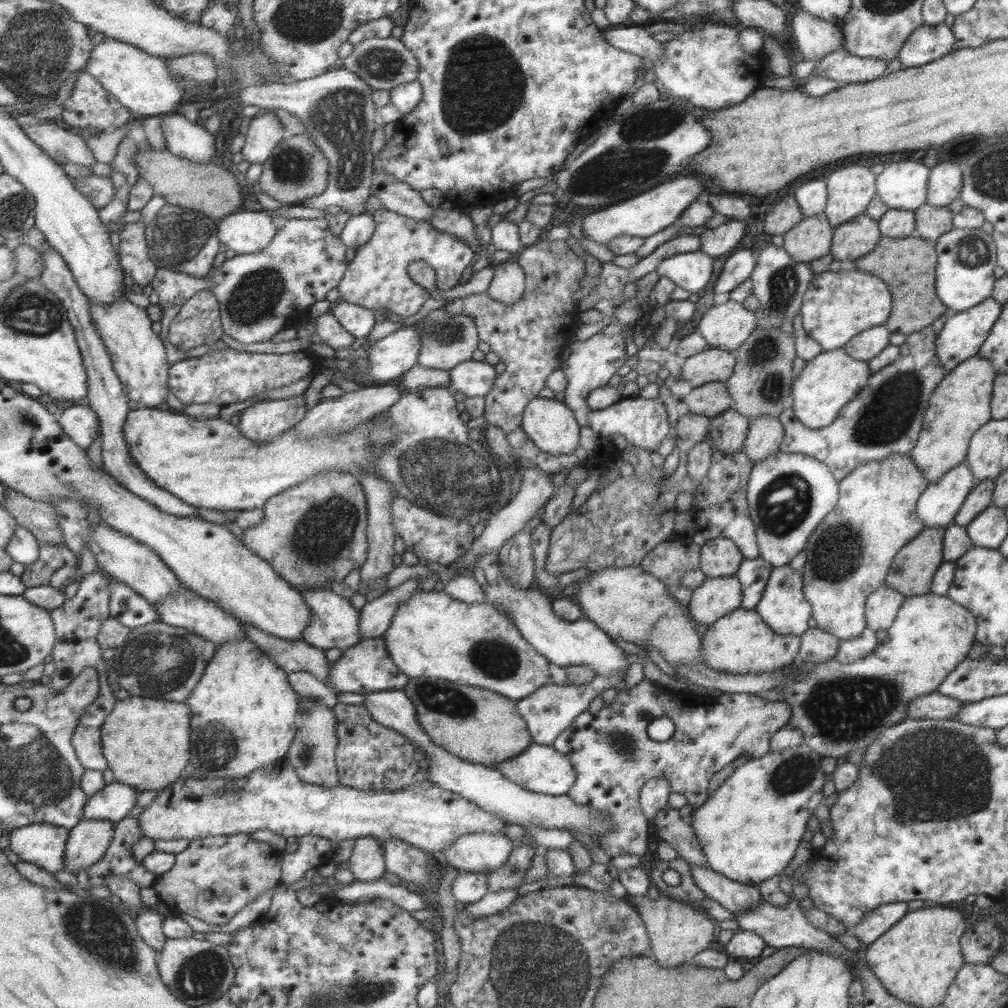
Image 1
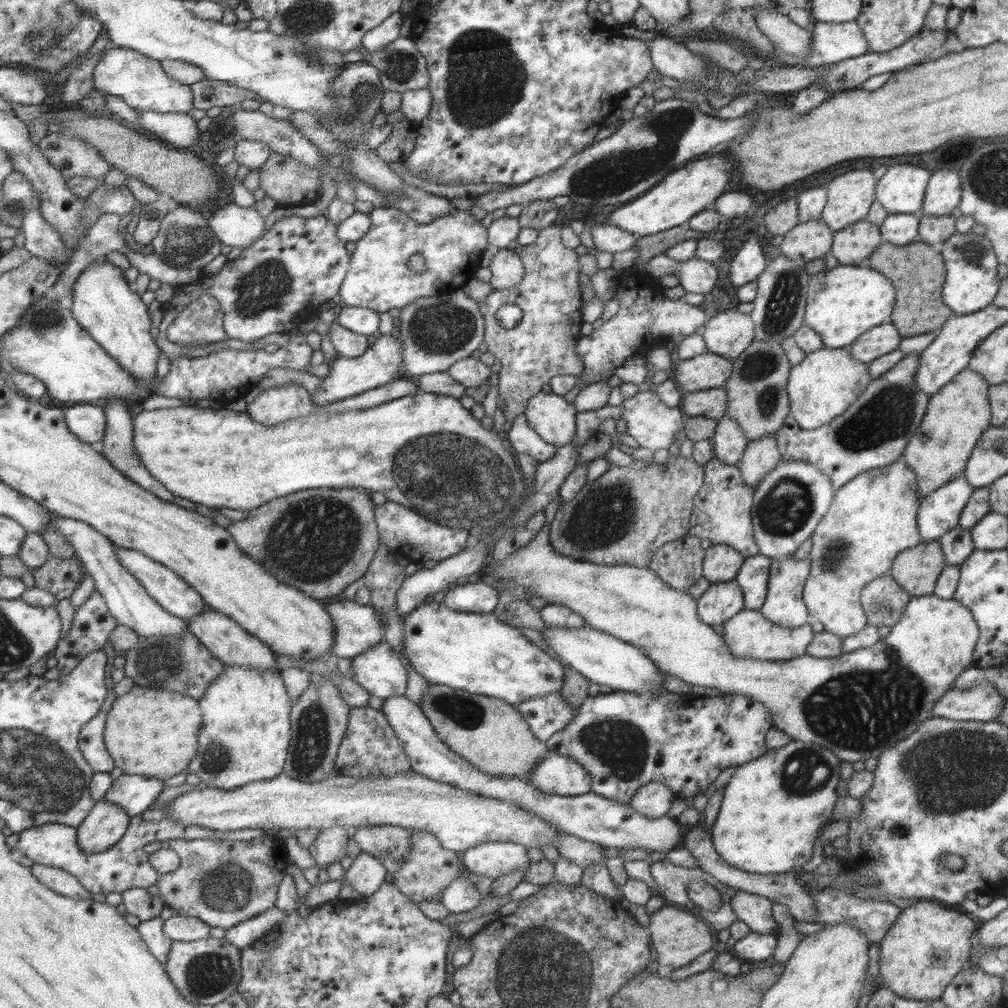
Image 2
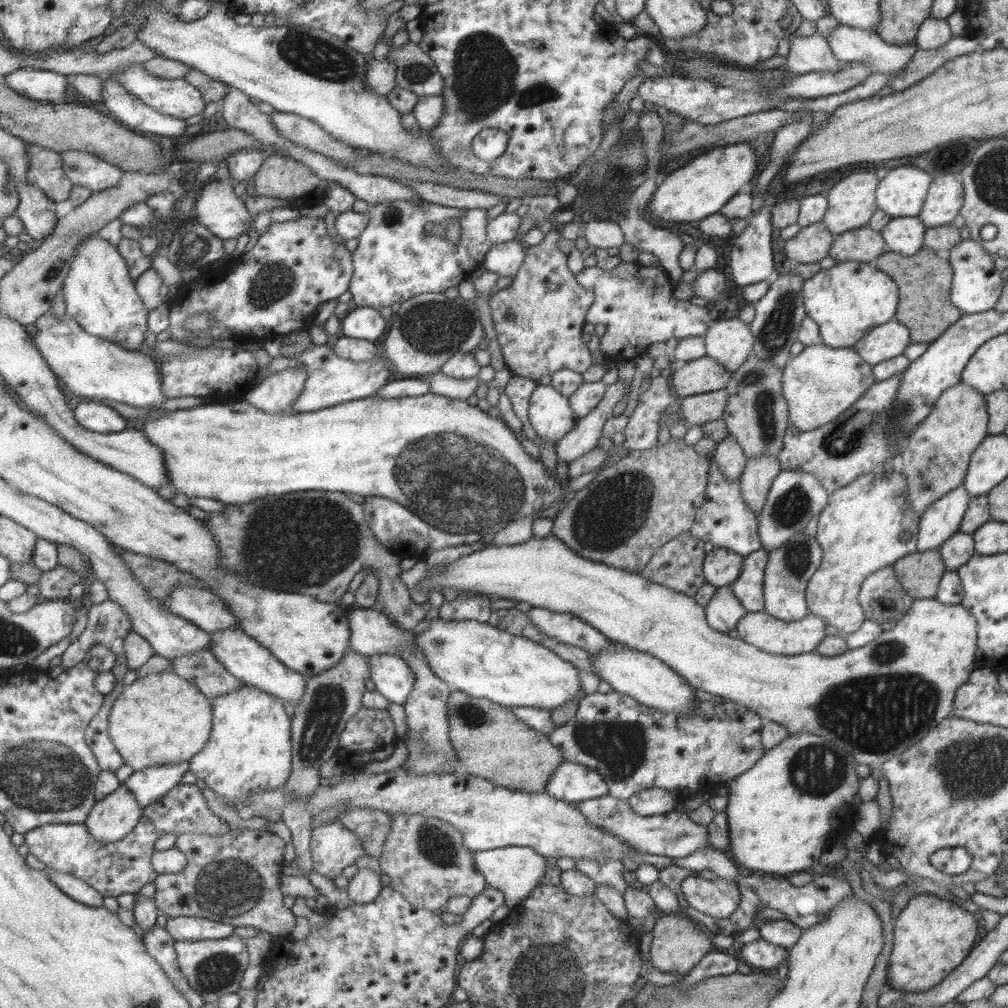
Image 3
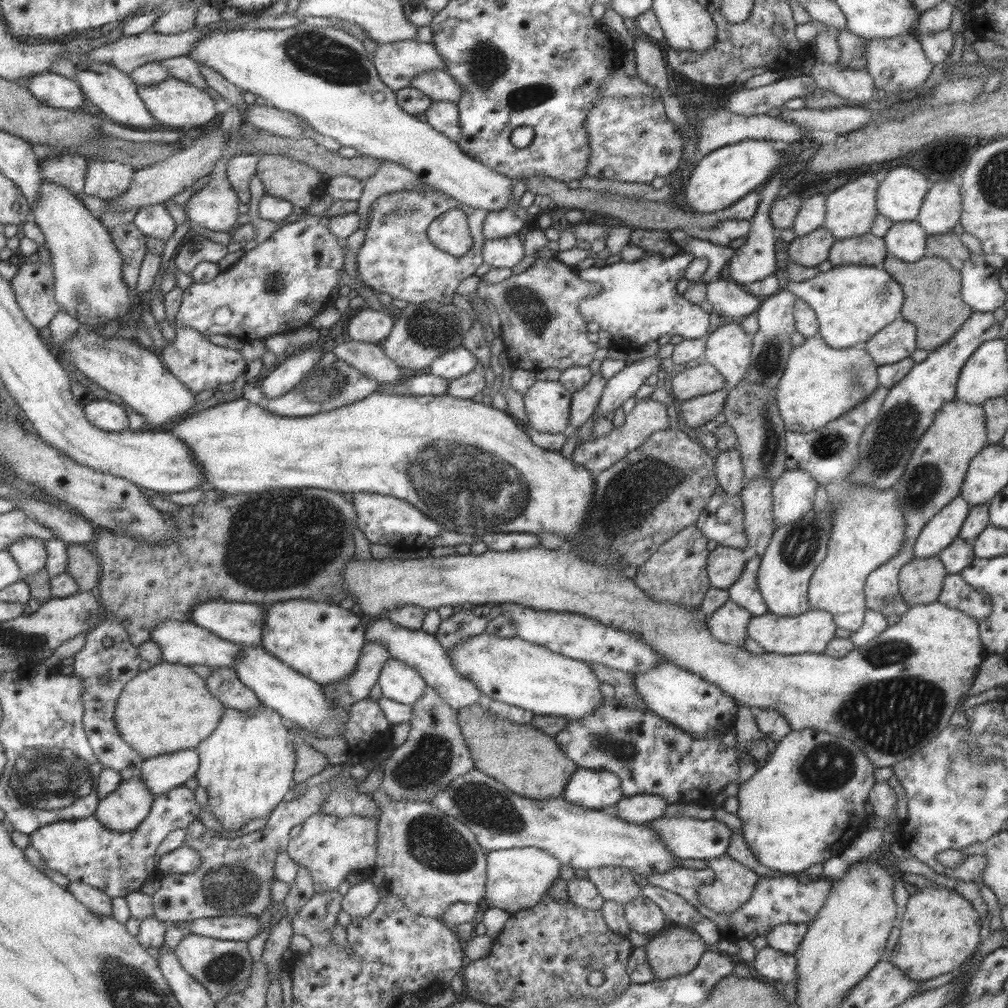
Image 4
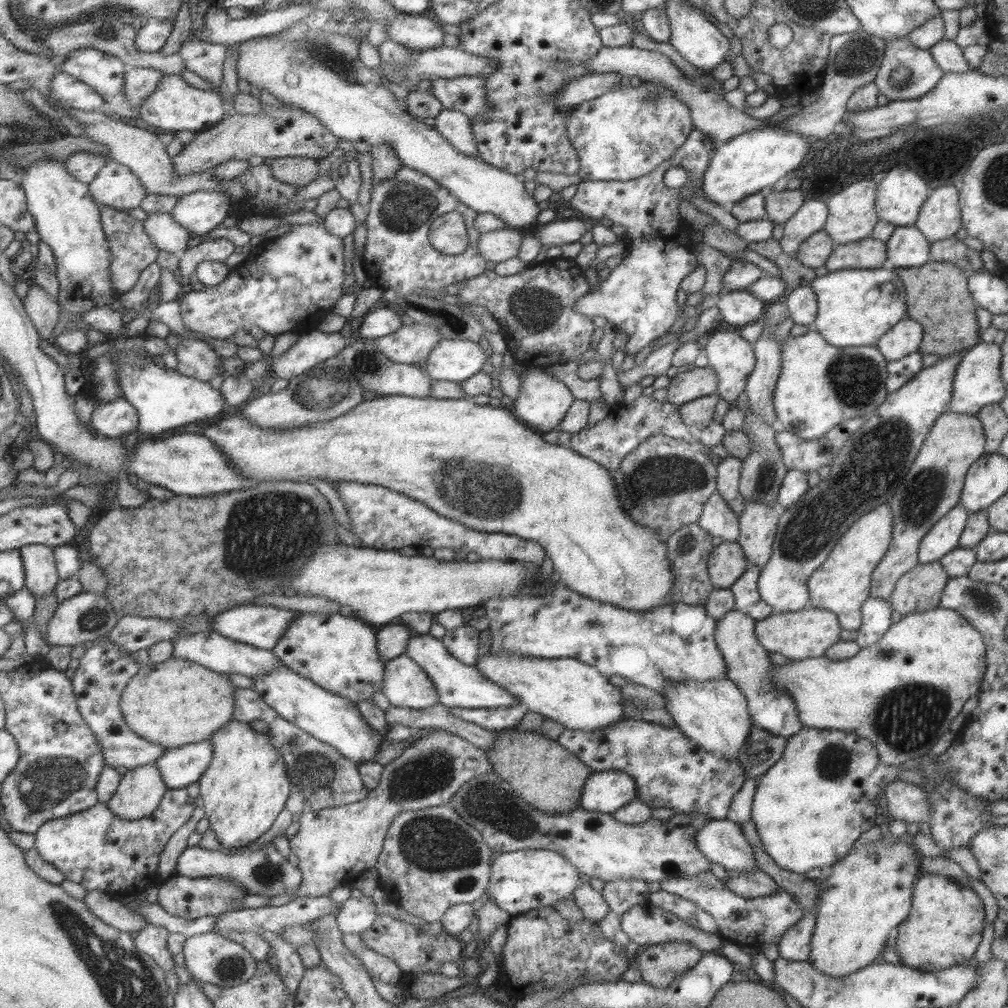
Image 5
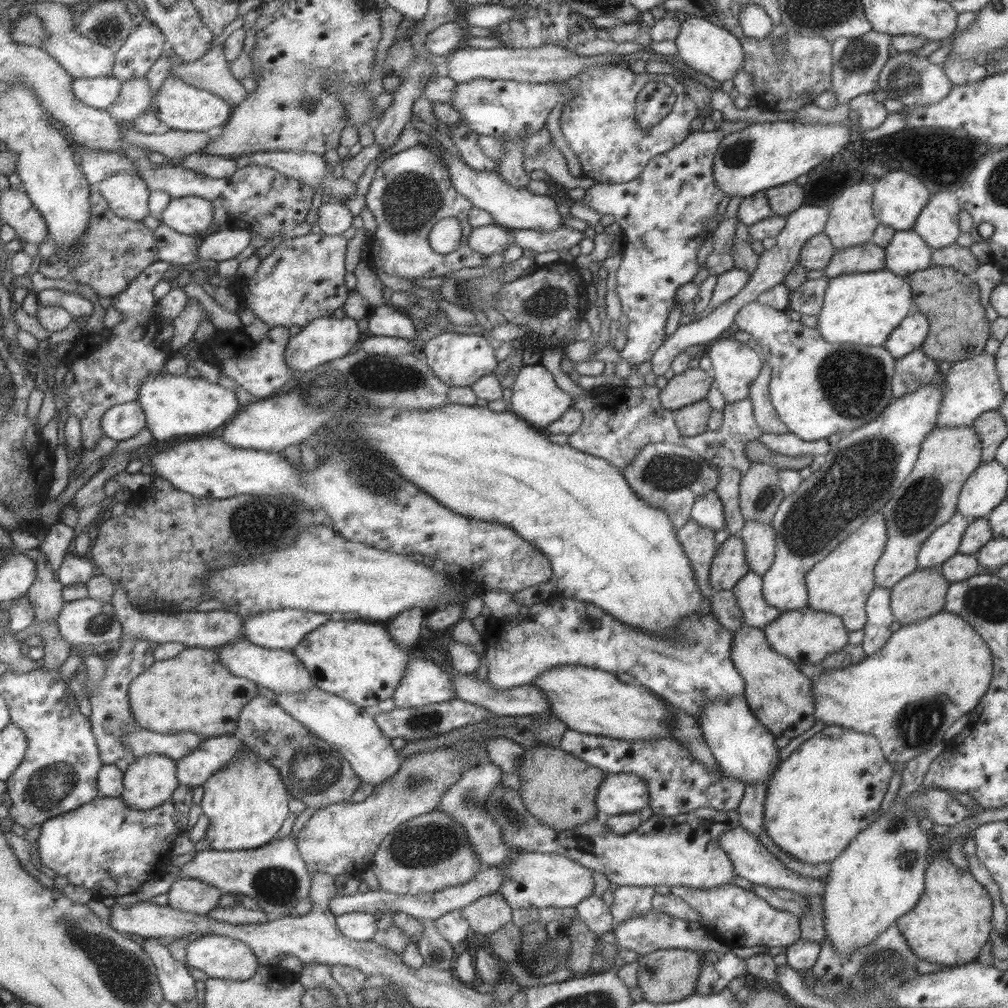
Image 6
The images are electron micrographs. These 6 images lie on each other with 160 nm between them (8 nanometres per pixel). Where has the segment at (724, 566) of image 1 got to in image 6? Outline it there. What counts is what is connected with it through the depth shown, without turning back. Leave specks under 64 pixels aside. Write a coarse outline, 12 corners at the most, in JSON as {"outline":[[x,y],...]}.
{"outline":[[739,535],[713,554],[710,585],[729,590],[749,570]]}

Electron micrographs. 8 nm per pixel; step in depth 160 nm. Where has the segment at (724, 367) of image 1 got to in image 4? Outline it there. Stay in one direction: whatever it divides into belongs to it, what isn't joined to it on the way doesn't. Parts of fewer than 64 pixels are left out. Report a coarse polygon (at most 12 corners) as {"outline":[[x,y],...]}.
{"outline":[[703,361],[672,377],[681,401],[726,388],[726,380]]}

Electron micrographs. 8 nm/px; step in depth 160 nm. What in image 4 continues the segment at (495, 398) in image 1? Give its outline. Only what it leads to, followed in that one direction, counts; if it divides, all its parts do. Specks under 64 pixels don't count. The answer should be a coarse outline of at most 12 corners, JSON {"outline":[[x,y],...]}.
{"outline":[[537,257],[477,296],[495,307],[506,359],[588,366],[580,302],[599,284]]}

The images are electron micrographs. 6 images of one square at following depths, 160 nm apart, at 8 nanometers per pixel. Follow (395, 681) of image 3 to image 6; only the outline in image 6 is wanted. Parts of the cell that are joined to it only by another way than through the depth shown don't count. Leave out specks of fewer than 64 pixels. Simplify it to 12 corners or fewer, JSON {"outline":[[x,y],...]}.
{"outline":[[417,654],[390,696],[397,708],[454,698],[450,675]]}

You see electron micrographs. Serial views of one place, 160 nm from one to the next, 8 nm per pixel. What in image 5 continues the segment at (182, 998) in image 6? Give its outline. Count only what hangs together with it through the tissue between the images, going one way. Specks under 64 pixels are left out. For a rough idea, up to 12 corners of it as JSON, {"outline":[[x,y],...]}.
{"outline":[[147,923],[136,945],[150,954],[164,972],[174,973],[165,946],[170,932]]}

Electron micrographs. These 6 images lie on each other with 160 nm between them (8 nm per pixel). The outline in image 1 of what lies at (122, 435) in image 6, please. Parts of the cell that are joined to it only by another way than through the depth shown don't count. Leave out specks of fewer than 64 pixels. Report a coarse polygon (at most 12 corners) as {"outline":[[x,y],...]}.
{"outline":[[71,405],[59,417],[64,431],[89,448],[102,425],[93,407]]}

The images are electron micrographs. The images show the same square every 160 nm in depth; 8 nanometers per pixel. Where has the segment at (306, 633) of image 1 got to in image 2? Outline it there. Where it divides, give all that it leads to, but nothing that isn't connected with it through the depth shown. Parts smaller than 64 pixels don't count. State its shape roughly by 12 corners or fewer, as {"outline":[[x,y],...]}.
{"outline":[[340,597],[323,605],[332,655],[350,659],[383,639],[370,604]]}

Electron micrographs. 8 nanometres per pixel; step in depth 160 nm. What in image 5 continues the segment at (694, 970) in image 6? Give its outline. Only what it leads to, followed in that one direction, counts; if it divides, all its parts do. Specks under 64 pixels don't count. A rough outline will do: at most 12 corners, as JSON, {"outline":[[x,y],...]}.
{"outline":[[670,940],[641,948],[635,966],[651,988],[667,988],[702,952]]}

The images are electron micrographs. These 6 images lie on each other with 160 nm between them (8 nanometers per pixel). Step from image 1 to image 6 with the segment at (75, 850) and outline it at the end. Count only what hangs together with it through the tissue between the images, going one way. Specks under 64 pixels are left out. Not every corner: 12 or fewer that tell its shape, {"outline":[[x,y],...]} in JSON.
{"outline":[[173,759],[130,762],[122,799],[153,810],[179,786]]}

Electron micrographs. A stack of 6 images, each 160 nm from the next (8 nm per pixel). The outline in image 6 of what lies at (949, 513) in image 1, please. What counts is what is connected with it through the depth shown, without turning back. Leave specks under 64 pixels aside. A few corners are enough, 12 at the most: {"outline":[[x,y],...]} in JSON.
{"outline":[[955,512],[917,554],[918,568],[939,567],[957,554],[969,521]]}

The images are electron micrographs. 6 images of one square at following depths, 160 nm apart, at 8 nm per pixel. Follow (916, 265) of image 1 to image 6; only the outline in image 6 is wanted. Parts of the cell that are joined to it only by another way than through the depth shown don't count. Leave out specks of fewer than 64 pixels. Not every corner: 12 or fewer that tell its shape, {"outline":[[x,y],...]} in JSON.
{"outline":[[948,266],[906,276],[928,320],[920,350],[954,363],[983,351],[979,284]]}

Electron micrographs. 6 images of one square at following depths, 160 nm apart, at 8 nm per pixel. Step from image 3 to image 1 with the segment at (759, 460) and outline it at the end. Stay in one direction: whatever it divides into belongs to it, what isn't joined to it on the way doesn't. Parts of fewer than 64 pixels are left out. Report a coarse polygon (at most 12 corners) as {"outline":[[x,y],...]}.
{"outline":[[777,417],[748,420],[742,449],[752,464],[776,453],[784,437]]}

